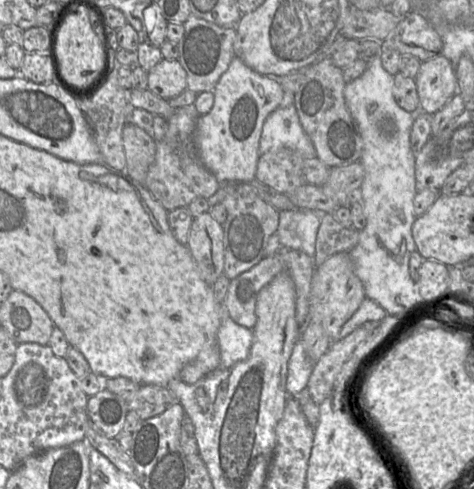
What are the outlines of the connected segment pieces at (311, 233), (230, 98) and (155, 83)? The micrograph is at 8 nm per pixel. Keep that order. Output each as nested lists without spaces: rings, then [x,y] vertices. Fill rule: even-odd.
[[[302,209],[279,211],[276,234],[279,236],[282,248],[300,250],[314,257],[321,214],[325,213]]]
[[[235,57],[228,69],[220,77],[214,90],[214,104],[209,113],[199,116],[195,132],[195,142],[204,165],[220,183],[247,182],[255,179],[259,159],[259,143],[263,125],[267,117],[279,106],[284,91],[278,81],[271,76],[259,74]]]
[[[162,59],[148,72],[148,90],[171,99],[187,89],[186,72],[178,60]]]

